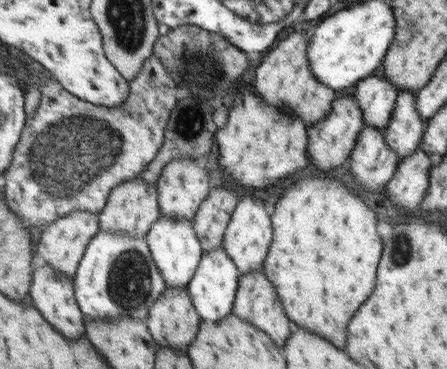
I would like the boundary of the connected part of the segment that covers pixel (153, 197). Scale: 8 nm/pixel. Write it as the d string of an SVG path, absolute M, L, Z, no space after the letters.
M140 177L121 183L113 191L106 209L99 216L102 230L140 238L149 237L152 226L159 221L161 214L159 184L149 184L147 179Z

